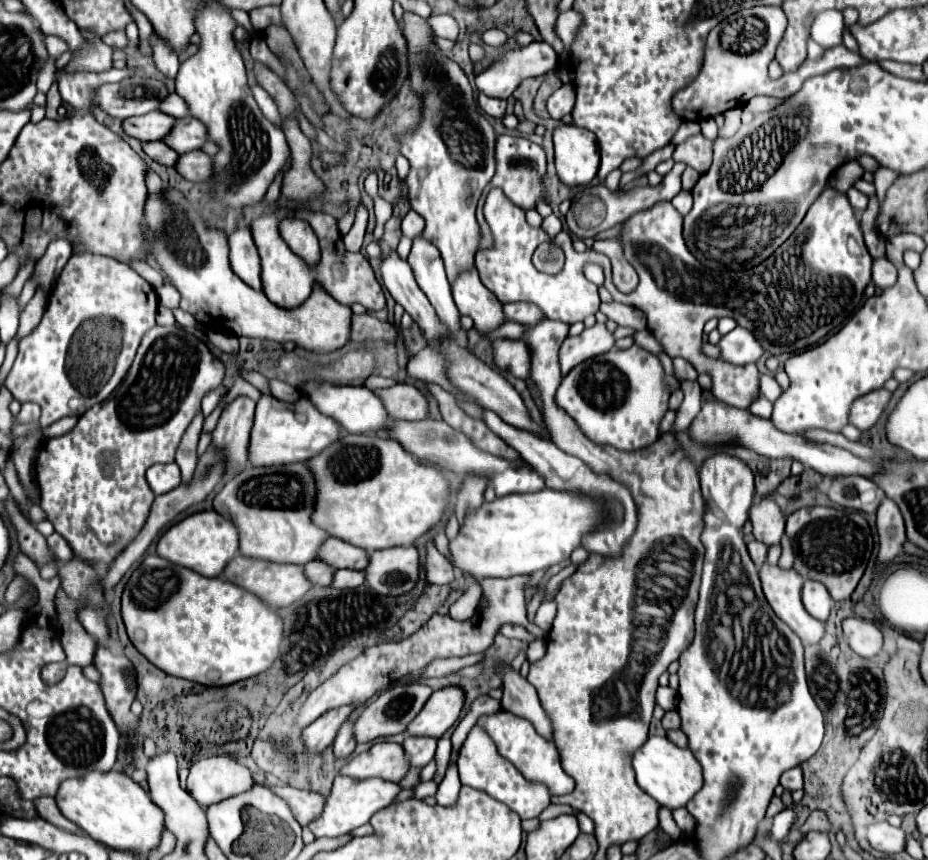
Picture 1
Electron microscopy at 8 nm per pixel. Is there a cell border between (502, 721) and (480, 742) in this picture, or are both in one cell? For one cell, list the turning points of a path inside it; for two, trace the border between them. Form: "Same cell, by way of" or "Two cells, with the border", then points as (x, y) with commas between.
Two cells, with the border (476, 725), (480, 726), (491, 737), (499, 754), (504, 759), (509, 760), (529, 782), (542, 784), (547, 789)

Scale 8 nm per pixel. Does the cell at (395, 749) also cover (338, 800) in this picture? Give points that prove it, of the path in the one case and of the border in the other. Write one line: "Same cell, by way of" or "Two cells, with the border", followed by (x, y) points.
Two cells, with the border (339, 775), (355, 778), (355, 780), (383, 779), (398, 783)

